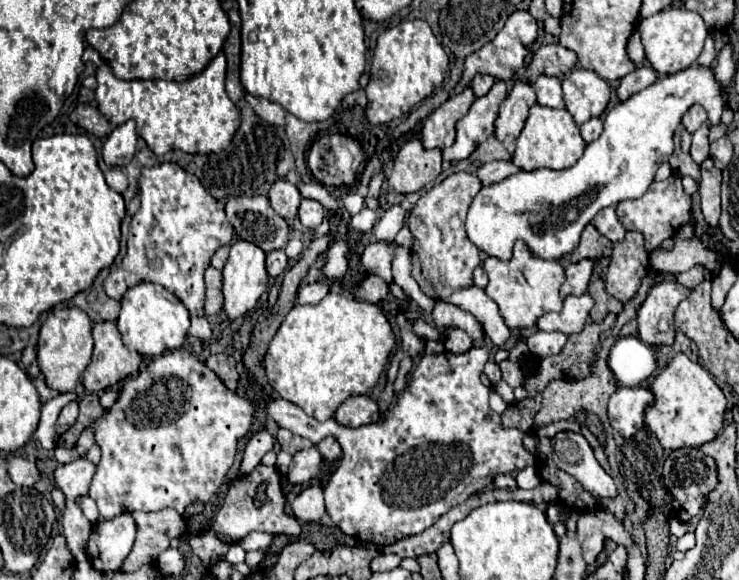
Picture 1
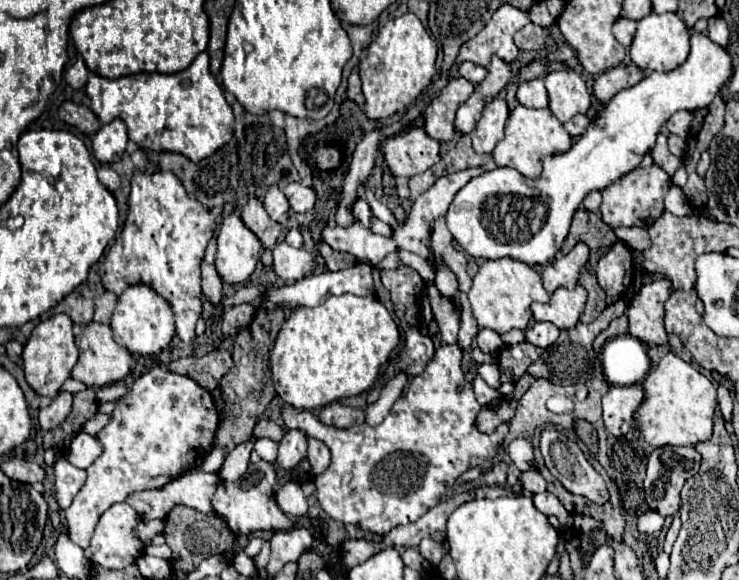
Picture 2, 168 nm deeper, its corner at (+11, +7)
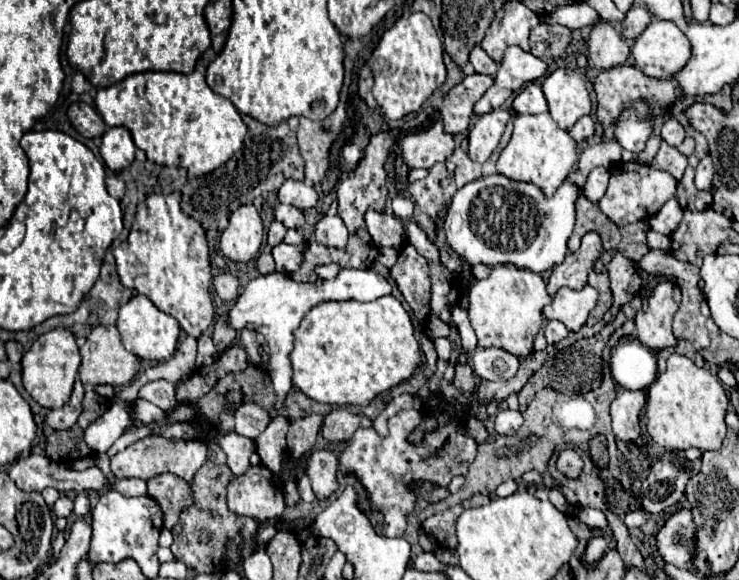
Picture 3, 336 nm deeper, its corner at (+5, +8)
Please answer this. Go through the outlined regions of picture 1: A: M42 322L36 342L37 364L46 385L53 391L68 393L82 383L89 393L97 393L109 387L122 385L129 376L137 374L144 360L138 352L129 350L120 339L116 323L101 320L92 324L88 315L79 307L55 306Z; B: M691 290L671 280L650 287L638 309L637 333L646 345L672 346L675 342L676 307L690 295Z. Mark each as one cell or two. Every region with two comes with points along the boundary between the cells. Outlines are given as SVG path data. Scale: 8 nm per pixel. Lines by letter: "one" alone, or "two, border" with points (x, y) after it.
A: two, border (92, 324), (90, 330), (92, 338), (90, 362), (83, 371), (80, 382)
B: one

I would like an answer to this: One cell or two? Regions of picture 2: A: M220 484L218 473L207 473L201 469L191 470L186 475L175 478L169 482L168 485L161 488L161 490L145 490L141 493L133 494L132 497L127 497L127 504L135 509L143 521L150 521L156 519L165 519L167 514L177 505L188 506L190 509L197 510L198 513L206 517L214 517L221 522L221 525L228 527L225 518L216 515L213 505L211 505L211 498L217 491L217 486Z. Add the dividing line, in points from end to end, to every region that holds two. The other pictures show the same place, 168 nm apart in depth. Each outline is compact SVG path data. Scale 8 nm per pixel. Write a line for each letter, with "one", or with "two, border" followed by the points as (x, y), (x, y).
A: one

